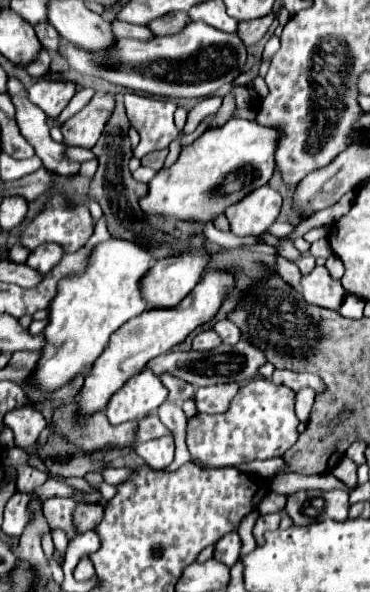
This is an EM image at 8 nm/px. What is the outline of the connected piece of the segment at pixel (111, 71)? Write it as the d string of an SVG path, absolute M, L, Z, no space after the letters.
M189 22L173 36L155 36L147 42L119 38L111 50L89 52L59 38L57 52L67 60L73 72L97 76L107 82L169 98L207 98L223 84L233 82L245 66L247 50L237 34L225 34L205 22Z

